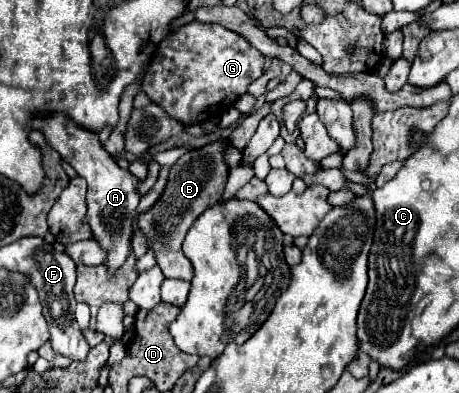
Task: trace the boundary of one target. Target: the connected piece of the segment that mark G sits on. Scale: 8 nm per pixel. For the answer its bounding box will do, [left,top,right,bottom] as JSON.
[141,20,265,126]

